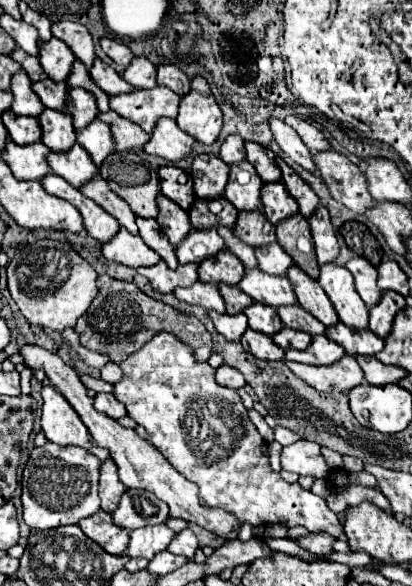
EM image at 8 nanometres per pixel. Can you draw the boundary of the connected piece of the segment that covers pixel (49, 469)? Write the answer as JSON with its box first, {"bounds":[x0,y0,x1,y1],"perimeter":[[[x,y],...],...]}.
{"bounds":[22,442,100,530],"perimeter":[[[46,442],[30,452],[22,474],[22,506],[24,522],[32,530],[50,530],[62,524],[78,524],[100,510],[98,498],[98,468],[100,460],[78,448],[78,446],[58,446]]]}

